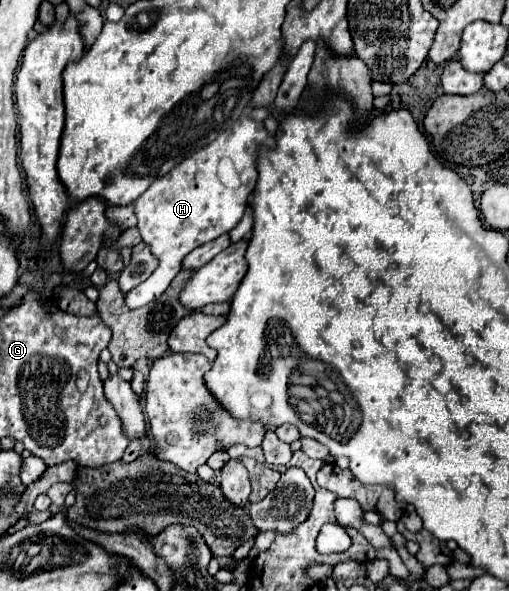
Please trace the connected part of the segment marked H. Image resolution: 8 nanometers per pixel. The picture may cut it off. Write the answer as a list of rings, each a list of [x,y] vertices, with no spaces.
[[[243,113],[229,131],[223,131],[213,143],[185,157],[173,171],[157,179],[133,201],[137,229],[151,247],[151,253],[159,259],[159,265],[147,281],[137,285],[125,297],[129,309],[155,301],[169,287],[189,251],[217,239],[239,223],[247,207],[247,197],[257,181],[257,165],[253,163],[257,161],[257,147],[259,143],[269,145],[269,141],[273,139],[269,139],[269,131],[263,123],[251,119],[249,113]]]

